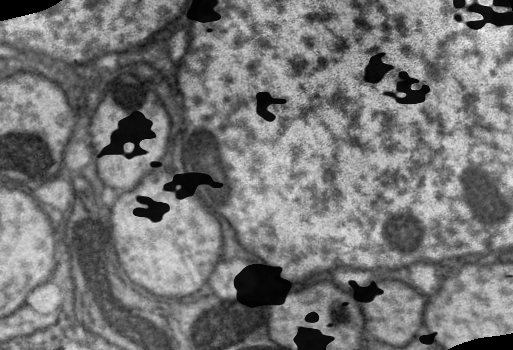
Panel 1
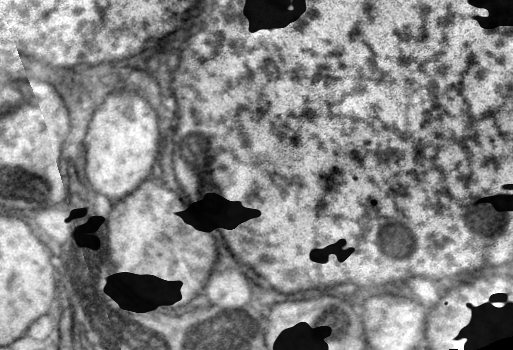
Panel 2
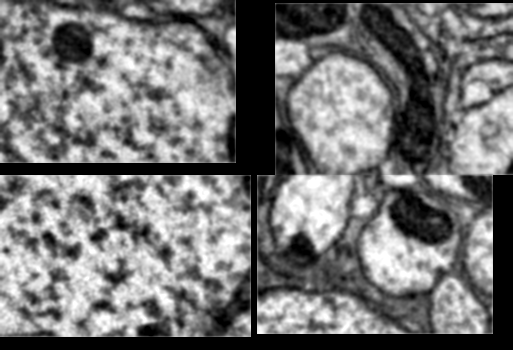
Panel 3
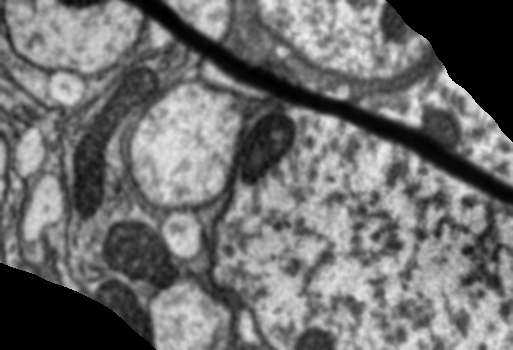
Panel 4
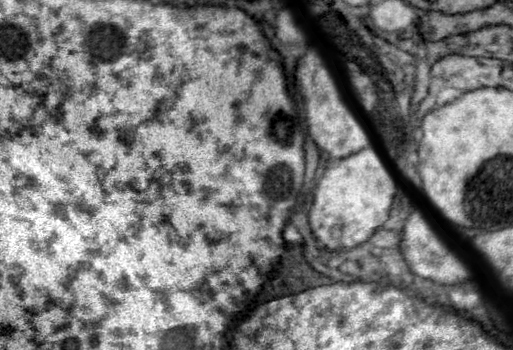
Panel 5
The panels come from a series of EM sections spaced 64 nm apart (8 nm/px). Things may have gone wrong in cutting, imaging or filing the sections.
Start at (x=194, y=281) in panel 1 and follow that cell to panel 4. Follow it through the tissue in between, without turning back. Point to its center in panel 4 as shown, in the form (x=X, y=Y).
(x=182, y=148)

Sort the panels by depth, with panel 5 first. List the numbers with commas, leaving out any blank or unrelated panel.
5, 2, 3, 1, 4

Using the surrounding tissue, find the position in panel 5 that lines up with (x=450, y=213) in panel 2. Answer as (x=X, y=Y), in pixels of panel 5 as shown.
(x=42, y=60)

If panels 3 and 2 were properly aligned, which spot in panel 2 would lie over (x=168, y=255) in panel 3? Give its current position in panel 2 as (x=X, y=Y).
(x=263, y=52)

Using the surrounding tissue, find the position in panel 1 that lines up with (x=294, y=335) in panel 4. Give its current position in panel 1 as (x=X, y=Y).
(x=380, y=238)

